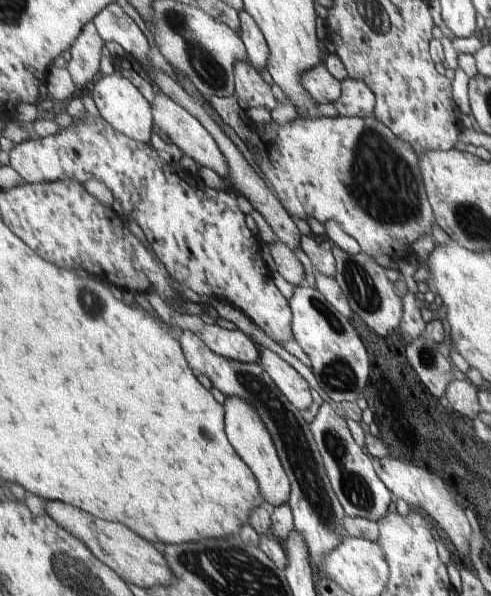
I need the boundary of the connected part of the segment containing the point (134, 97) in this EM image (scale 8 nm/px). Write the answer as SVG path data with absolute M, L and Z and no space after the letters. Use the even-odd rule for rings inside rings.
M114 72L112 75L100 75L94 81L91 96L100 116L103 116L117 132L122 132L136 141L149 142L151 140L153 125L155 125L153 106L151 101L143 96L143 92L125 74Z

